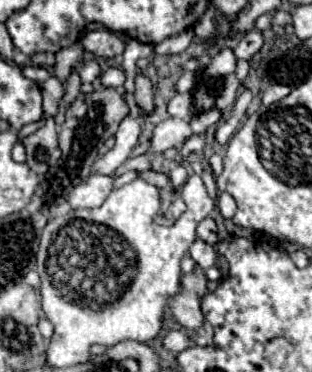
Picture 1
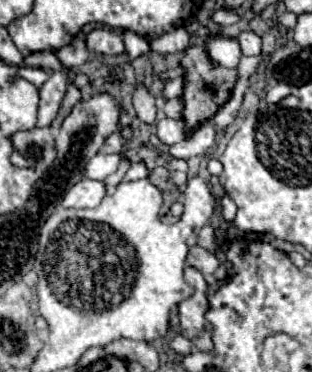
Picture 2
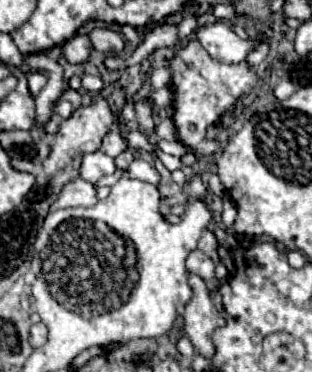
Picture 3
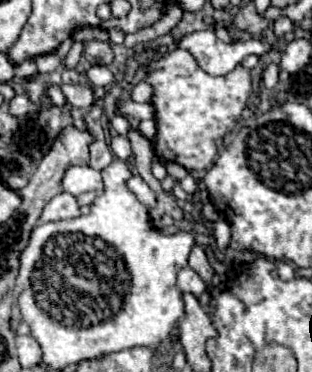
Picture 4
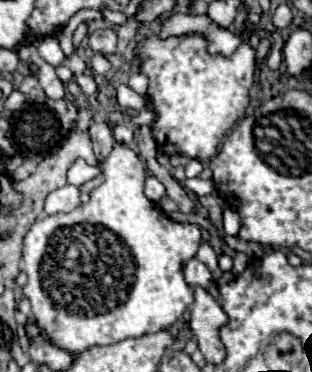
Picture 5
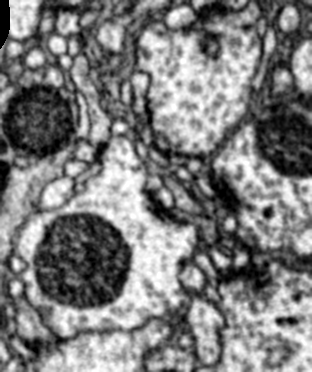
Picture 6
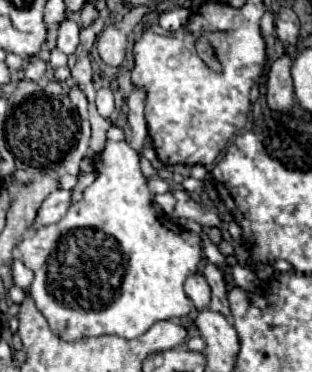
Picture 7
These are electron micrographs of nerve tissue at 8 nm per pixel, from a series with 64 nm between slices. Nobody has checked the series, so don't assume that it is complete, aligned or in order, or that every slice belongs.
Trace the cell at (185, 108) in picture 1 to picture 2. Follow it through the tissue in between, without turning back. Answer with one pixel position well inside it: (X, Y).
(174, 109)

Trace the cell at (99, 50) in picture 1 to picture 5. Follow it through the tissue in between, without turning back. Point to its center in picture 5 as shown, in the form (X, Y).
(103, 41)

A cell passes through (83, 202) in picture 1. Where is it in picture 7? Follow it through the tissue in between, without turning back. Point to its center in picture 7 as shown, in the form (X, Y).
(56, 207)

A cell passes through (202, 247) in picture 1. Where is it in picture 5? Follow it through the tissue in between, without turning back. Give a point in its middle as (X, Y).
(196, 274)

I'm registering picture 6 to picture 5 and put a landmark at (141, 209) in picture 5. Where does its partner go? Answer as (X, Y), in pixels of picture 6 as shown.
(140, 202)

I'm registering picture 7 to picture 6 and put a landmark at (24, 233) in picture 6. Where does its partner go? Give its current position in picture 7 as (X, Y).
(29, 242)

